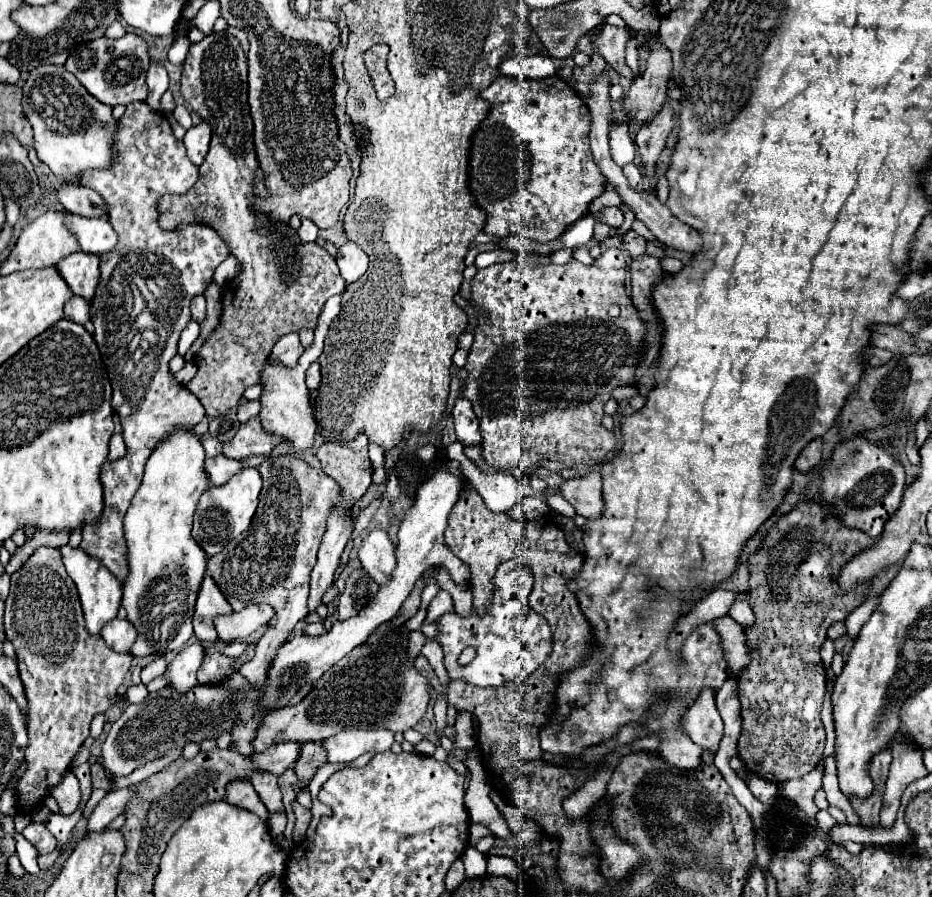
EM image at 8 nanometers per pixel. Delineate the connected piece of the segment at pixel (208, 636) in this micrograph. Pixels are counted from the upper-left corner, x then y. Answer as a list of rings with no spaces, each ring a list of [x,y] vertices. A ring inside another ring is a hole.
[[[205,576],[203,584],[201,584],[201,592],[197,596],[195,614],[193,614],[195,636],[205,642],[219,642],[213,622],[217,616],[231,614],[231,612],[233,612],[233,608],[229,606],[229,602],[221,594],[221,590],[217,590],[217,584],[213,582],[213,578]]]

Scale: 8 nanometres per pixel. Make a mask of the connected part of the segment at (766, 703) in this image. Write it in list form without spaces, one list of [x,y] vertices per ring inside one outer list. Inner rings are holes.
[[[801,500],[789,514],[783,514],[765,534],[757,552],[749,558],[749,596],[755,622],[745,626],[745,646],[749,650],[749,666],[739,672],[737,692],[741,700],[743,730],[737,742],[737,756],[745,762],[747,770],[771,782],[785,782],[801,778],[815,770],[823,758],[825,728],[821,722],[821,708],[825,696],[825,666],[819,656],[819,648],[827,638],[827,628],[835,622],[843,622],[849,612],[865,602],[869,584],[859,584],[859,590],[841,592],[835,578],[839,568],[861,550],[873,546],[869,534],[849,528],[821,506]]]

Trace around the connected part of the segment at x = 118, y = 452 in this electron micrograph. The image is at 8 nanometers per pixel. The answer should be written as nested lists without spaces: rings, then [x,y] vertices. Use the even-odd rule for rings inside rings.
[[[113,434],[111,444],[109,444],[109,460],[117,460],[125,456],[125,444],[123,444],[123,436],[121,434]]]

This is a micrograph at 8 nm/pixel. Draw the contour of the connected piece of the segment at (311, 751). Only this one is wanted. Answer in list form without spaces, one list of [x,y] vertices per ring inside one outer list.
[[[305,742],[305,744],[301,744],[299,758],[297,758],[293,770],[301,782],[309,782],[317,774],[317,770],[325,764],[327,764],[327,754],[325,754],[325,748],[321,746],[321,742]]]

